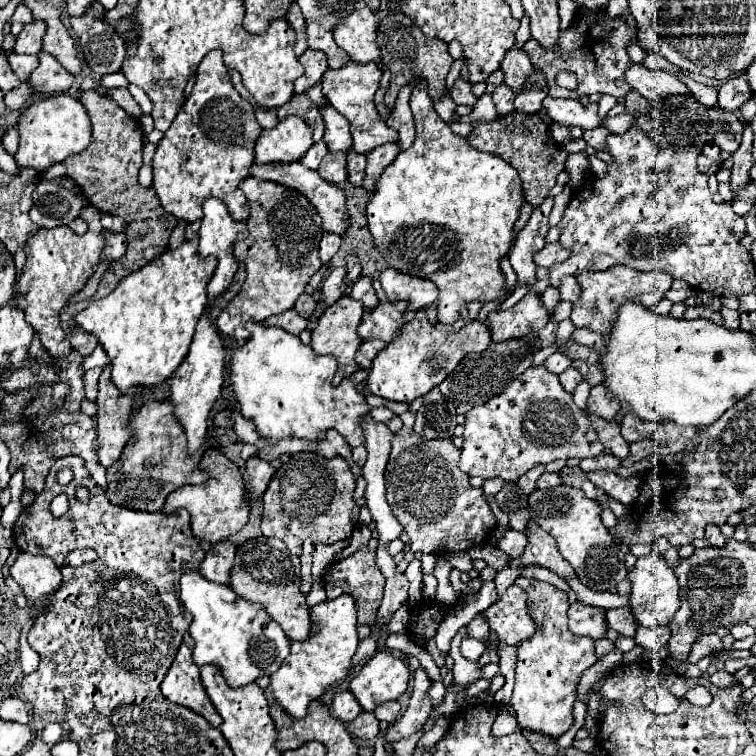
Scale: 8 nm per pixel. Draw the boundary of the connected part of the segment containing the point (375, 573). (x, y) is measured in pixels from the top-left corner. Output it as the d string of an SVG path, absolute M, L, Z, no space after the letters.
M361 548L353 556L341 560L341 562L339 560L333 562L323 576L323 584L325 584L327 596L341 596L341 594L355 596L357 606L359 606L359 616L357 616L359 624L369 624L369 626L375 624L375 620L377 620L376 611L382 601L383 588L385 588L385 578L375 564L375 552L371 552L369 548Z

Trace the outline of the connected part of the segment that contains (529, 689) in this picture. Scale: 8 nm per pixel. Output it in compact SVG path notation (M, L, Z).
M535 582L527 590L527 598L531 616L539 630L535 636L517 646L517 674L511 706L519 728L559 738L573 724L573 704L577 700L579 678L597 662L595 644L591 638L577 636L569 630L569 602L563 590L545 582Z

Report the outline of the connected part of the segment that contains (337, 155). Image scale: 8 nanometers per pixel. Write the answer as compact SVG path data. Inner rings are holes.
M327 152L327 156L319 164L319 176L331 184L343 184L347 182L347 164L345 164L347 152Z

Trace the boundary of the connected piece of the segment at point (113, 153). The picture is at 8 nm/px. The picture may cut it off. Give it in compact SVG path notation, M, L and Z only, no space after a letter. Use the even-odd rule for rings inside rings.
M87 90L81 94L81 104L85 106L89 118L91 118L91 124L93 124L93 140L89 144L87 150L83 150L81 154L75 154L75 156L69 156L63 164L67 168L67 176L81 188L81 192L89 198L89 202L103 214L115 214L115 216L123 216L123 218L129 218L129 228L127 228L127 236L129 236L129 246L127 246L127 252L123 258L119 258L117 262L111 264L111 270L103 276L103 280L99 282L99 288L105 288L105 292L111 292L125 276L129 276L131 272L135 272L137 268L143 268L145 264L153 262L157 256L161 256L161 252L167 250L167 242L169 242L169 236L173 232L173 228L177 226L177 218L167 214L163 208L161 208L161 202L157 200L153 188L143 188L139 182L137 182L137 174L139 174L139 168L143 166L141 162L141 148L143 148L143 130L139 126L139 122L131 116L127 116L127 112L123 108L119 108L119 104L107 96L101 96L97 94L95 90Z

